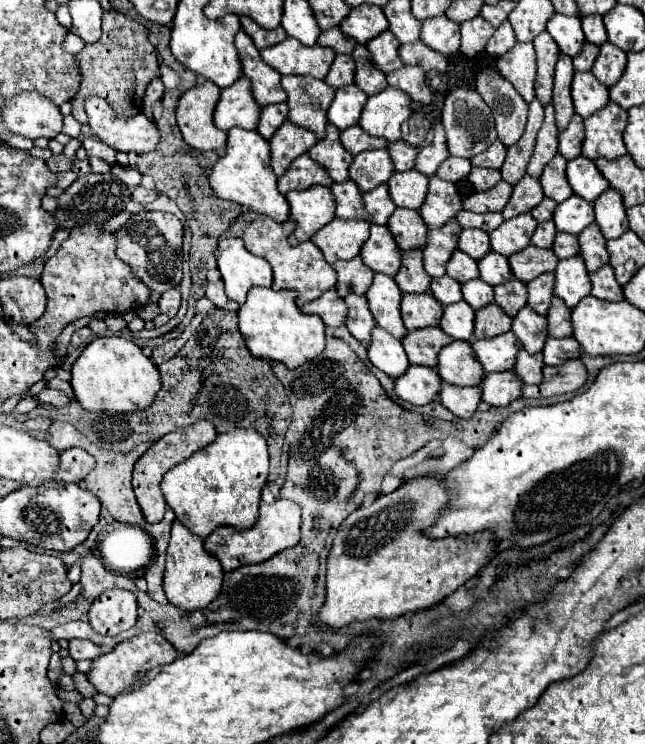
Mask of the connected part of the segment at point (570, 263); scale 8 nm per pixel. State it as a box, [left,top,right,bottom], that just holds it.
[555,254,591,308]

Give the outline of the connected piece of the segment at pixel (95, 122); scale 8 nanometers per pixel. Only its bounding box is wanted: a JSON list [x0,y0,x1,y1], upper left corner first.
[85,96,161,152]

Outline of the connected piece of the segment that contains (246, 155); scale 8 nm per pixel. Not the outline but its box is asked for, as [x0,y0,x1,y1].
[209,128,289,222]

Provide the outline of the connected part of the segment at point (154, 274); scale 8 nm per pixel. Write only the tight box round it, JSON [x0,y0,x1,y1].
[115,212,183,292]

